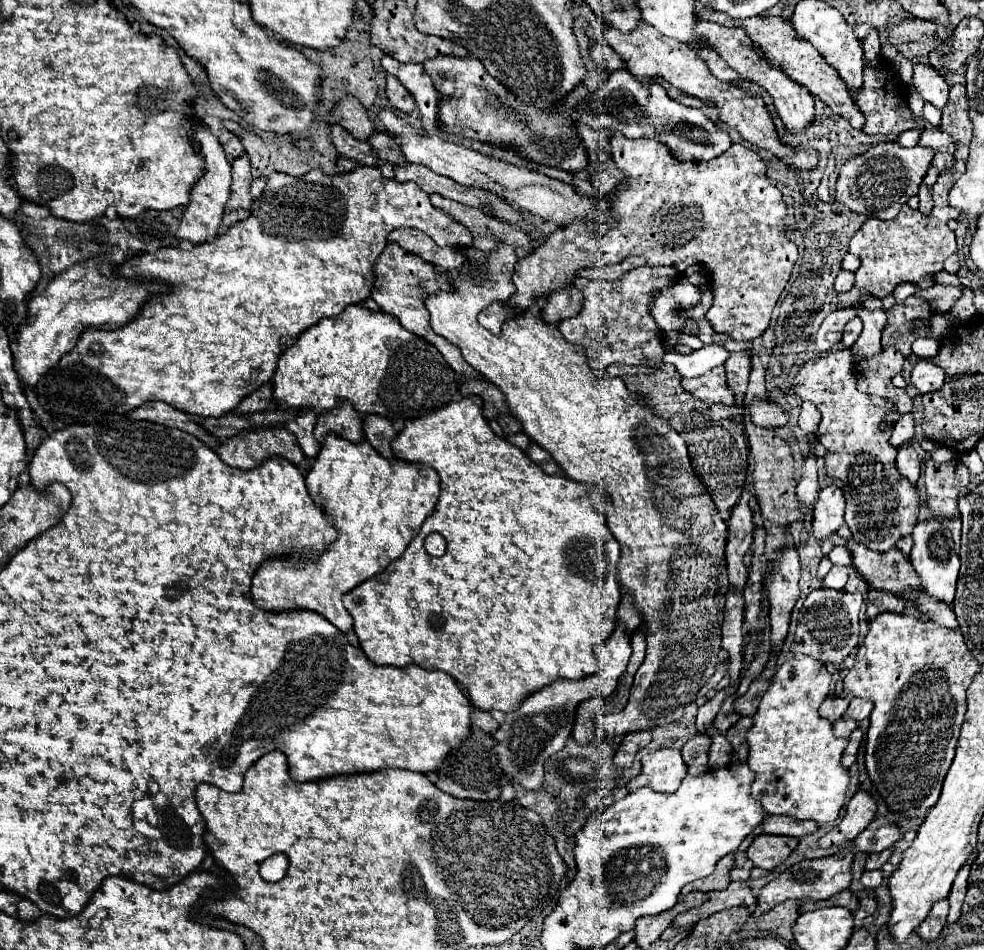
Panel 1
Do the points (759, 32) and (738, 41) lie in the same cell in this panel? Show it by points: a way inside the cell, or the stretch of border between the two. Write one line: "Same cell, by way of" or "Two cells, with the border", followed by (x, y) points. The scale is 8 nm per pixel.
Two cells, with the border (712, 20), (712, 22), (717, 22), (730, 28), (743, 29), (751, 38), (752, 44), (763, 52), (765, 59), (779, 67)

